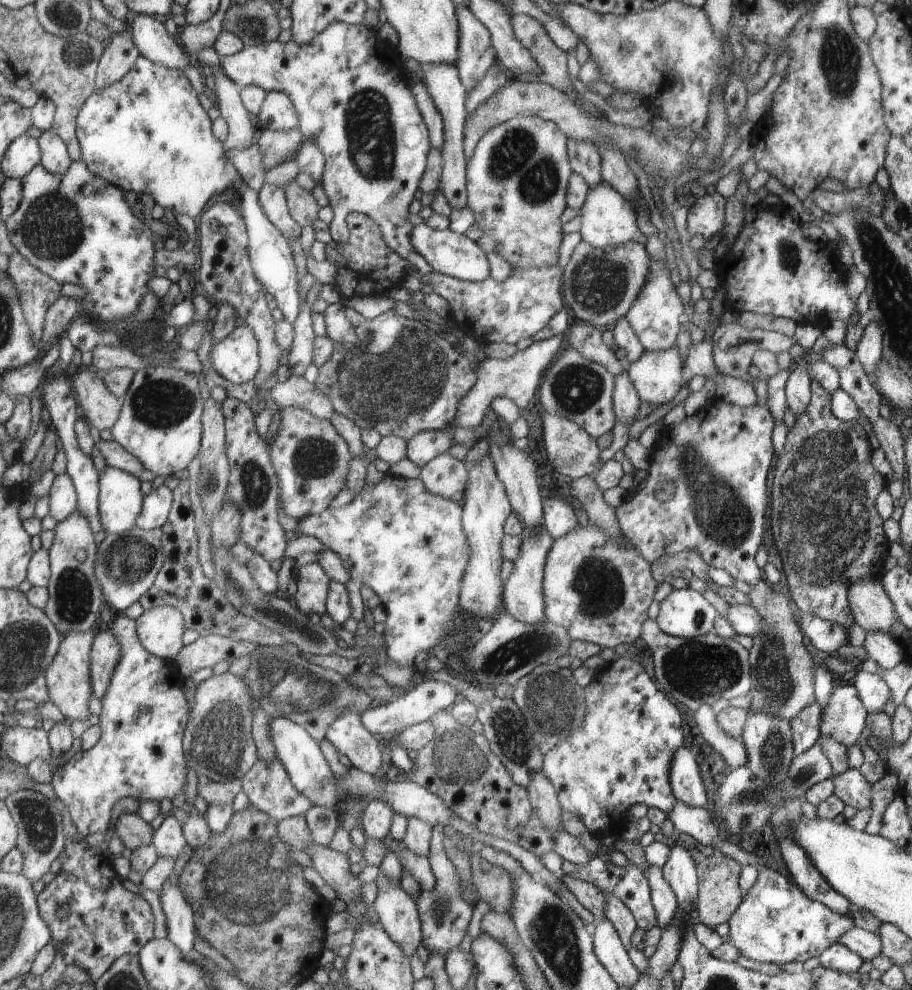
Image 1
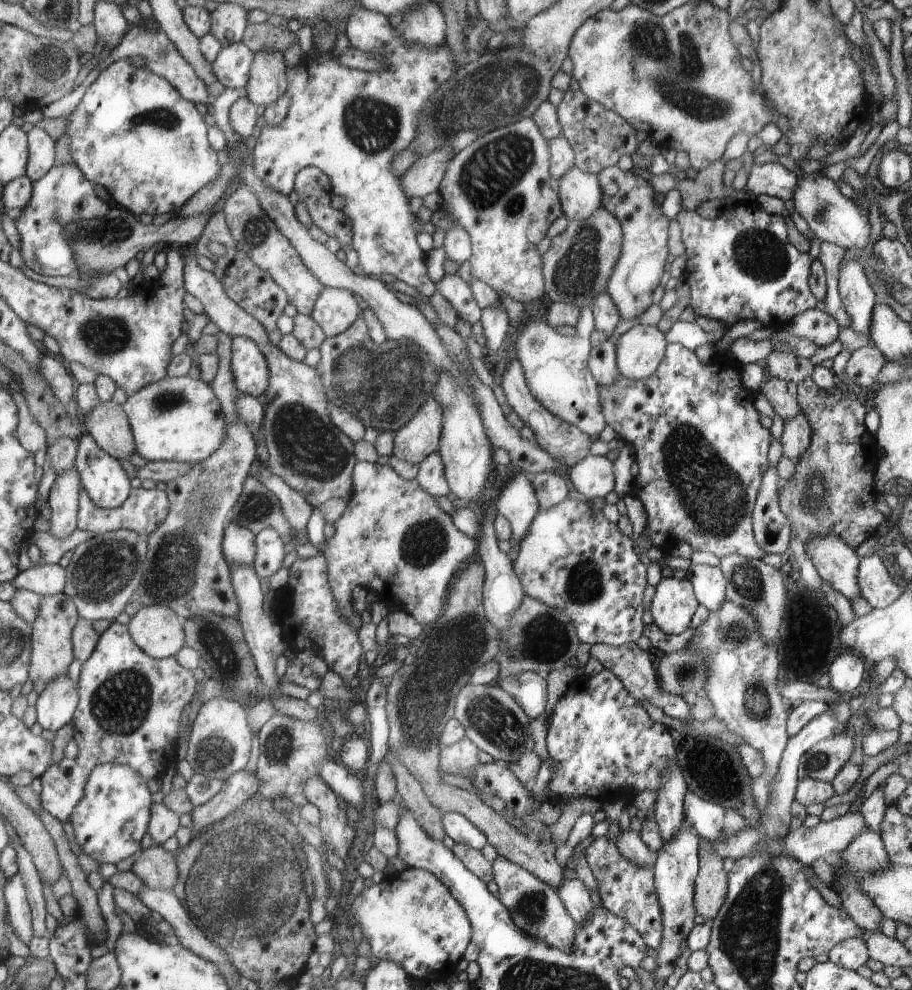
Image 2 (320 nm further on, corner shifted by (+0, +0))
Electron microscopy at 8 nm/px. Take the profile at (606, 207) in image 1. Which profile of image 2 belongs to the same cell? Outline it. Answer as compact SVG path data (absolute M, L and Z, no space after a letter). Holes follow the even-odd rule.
M578 167L570 168L560 178L558 192L563 215L568 221L586 220L590 216L595 216L598 208L602 208L602 188L600 188L597 174L584 172Z

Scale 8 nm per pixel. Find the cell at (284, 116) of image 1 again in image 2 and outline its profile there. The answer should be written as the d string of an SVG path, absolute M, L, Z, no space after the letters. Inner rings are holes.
M257 52L254 68L250 70L247 98L256 106L270 106L287 93L285 59L282 52Z

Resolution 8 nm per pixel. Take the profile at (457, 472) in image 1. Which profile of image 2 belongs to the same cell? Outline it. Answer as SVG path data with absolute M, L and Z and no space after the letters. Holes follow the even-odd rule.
M439 453L426 456L419 463L419 472L416 481L427 494L434 497L442 497L449 494L448 482L444 477L445 469L442 456Z

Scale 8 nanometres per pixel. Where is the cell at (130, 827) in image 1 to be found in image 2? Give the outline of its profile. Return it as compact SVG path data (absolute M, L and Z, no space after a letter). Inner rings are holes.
M152 844L142 848L142 854L134 860L131 871L148 888L173 891L178 879L176 853L167 852L162 845Z

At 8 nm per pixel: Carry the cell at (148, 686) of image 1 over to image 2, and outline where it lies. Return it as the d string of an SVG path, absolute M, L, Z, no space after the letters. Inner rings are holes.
M112 621L110 628L99 636L92 656L82 665L77 686L80 702L74 714L73 740L77 743L78 755L75 758L64 756L39 777L42 782L42 794L37 801L46 812L50 812L62 823L70 820L78 802L83 798L86 780L98 766L105 763L130 766L145 778L147 783L154 776L174 766L180 718L184 708L190 704L192 694L196 692L196 680L189 668L182 667L174 657L154 659L146 655L134 643L129 627L115 621Z

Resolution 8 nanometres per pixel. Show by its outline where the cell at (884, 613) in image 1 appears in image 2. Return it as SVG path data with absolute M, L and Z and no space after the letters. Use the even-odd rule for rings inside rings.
M822 536L812 538L805 544L805 550L823 582L848 600L860 596L857 579L859 556L855 549L838 536Z

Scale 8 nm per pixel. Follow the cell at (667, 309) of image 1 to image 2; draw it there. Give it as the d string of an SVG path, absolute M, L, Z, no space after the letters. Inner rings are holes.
M613 165L597 174L602 188L602 207L610 212L622 226L622 252L614 272L606 284L606 293L624 320L635 320L652 306L652 295L665 273L668 255L668 230L670 220L656 204L656 192L644 178L634 171L624 172Z

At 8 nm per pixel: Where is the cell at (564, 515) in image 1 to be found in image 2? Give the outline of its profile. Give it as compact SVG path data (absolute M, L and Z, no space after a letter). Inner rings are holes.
M550 472L534 474L532 480L530 480L531 482L542 510L558 506L558 504L562 503L570 495L571 487L563 474L561 476L550 474Z

